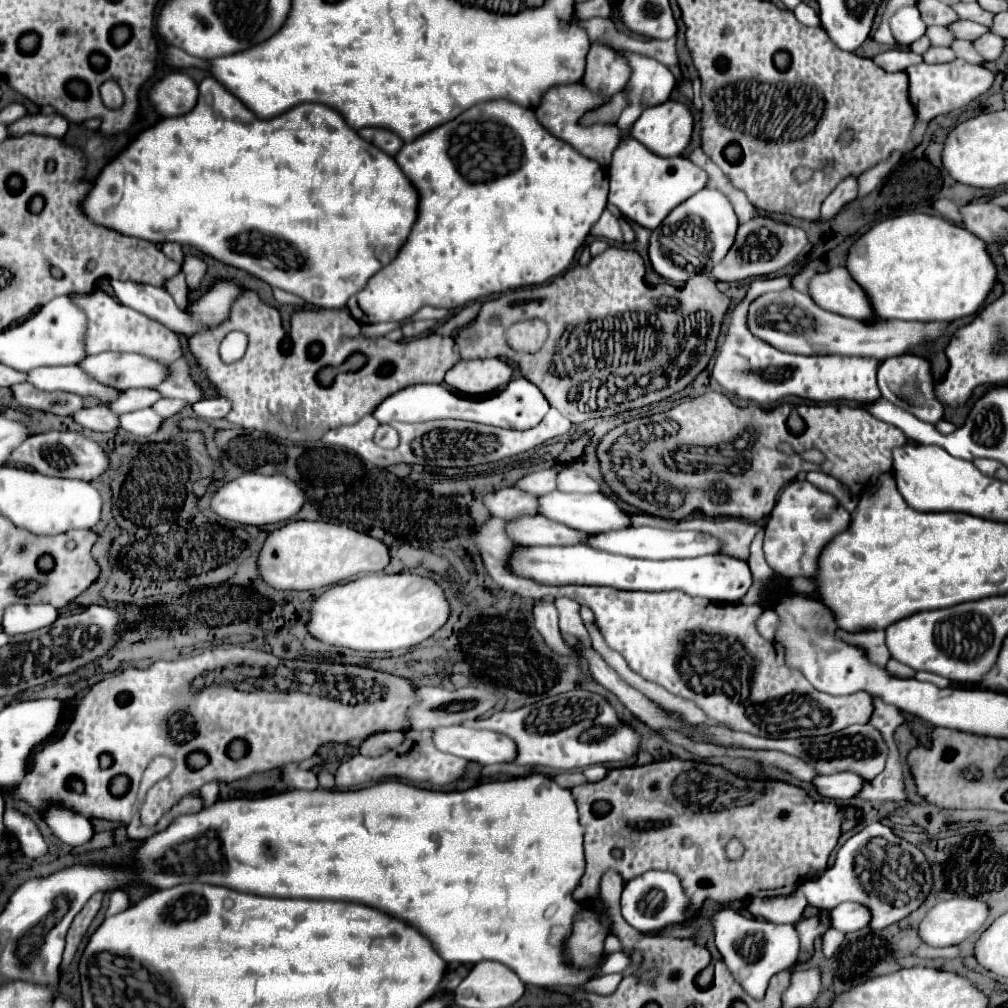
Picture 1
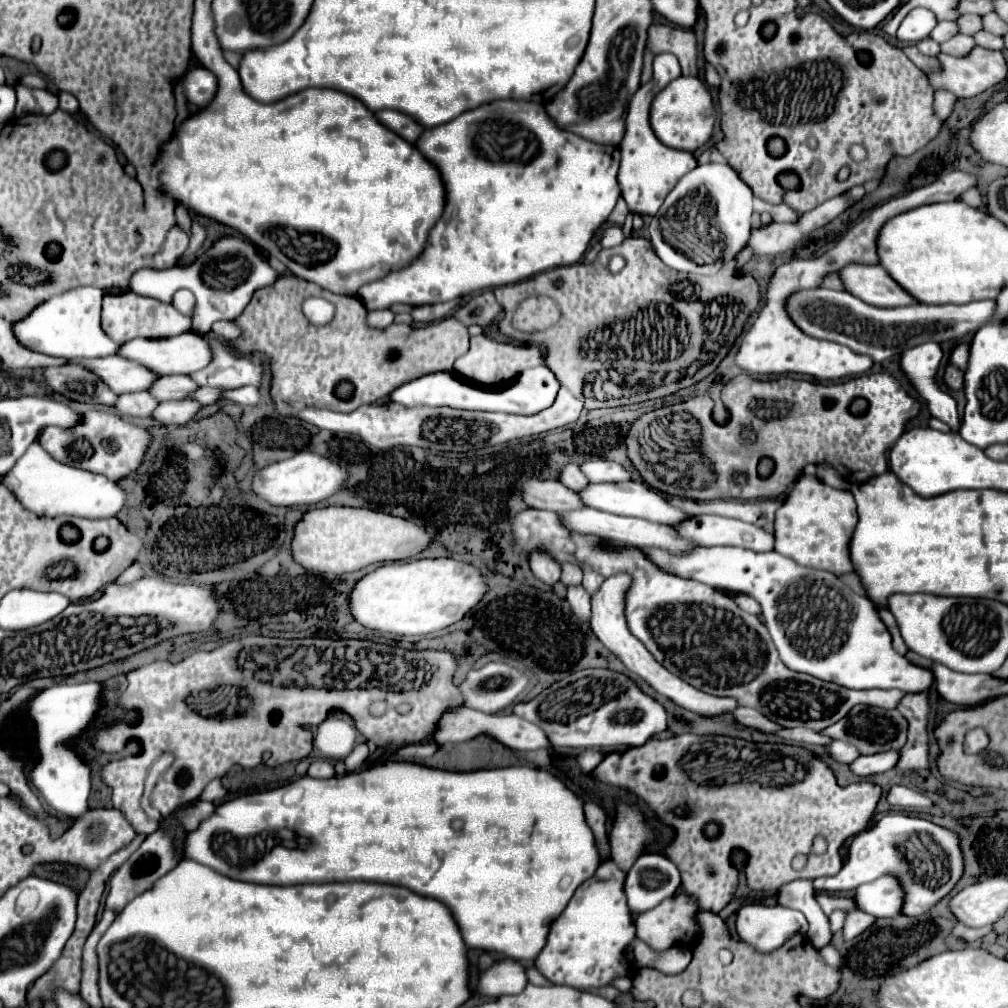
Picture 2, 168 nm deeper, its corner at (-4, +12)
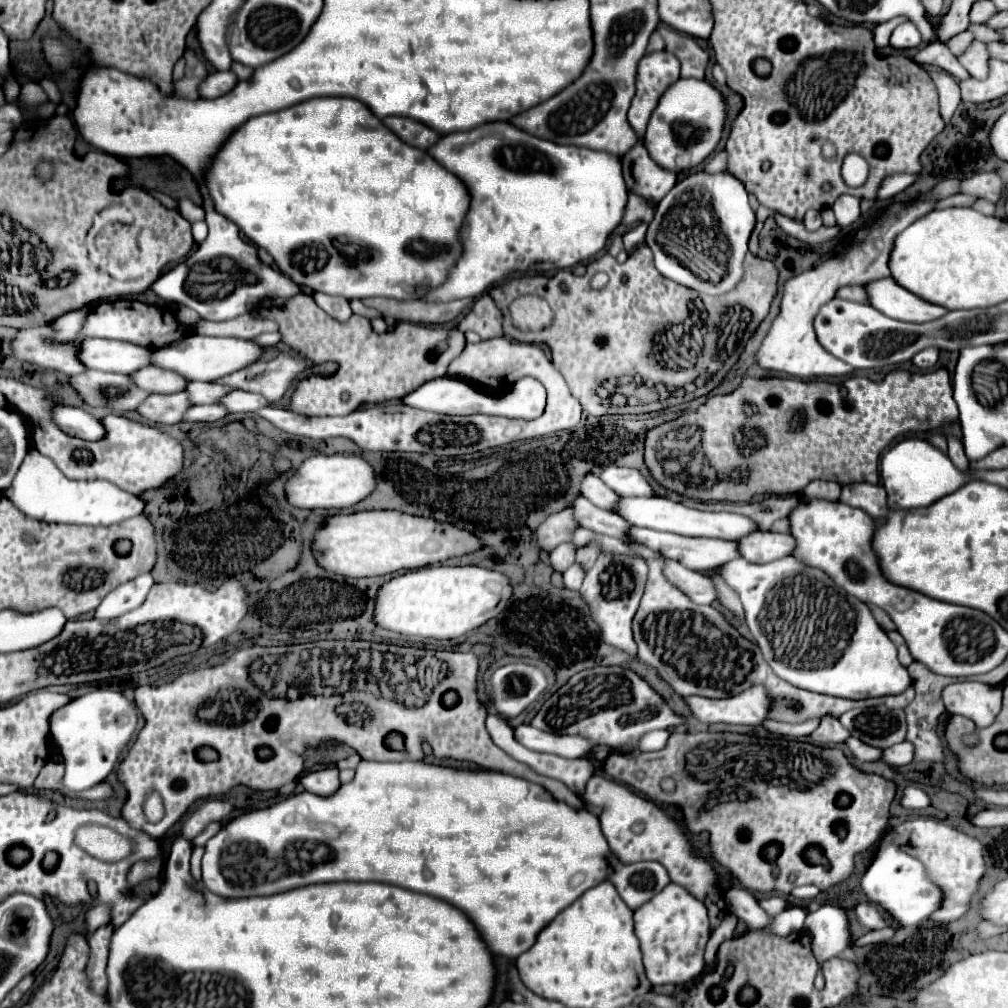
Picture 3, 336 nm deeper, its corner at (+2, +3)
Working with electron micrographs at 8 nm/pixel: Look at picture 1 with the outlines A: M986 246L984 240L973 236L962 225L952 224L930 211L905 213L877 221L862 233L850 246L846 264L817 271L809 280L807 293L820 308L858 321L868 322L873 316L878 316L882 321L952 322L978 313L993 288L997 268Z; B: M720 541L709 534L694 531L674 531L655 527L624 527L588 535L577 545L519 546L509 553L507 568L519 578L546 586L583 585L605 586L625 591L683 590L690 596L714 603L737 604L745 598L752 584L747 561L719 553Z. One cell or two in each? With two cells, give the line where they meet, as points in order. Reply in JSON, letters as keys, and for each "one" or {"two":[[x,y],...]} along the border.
{"A":{"two":[[842,267],[860,287],[868,300],[868,306],[873,315]]},"B":{"two":[[580,544],[613,554],[648,559],[684,558],[718,553]]}}

